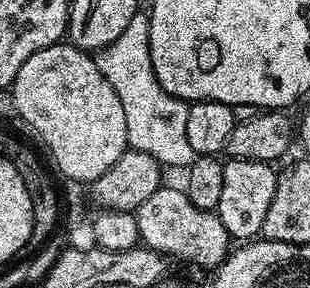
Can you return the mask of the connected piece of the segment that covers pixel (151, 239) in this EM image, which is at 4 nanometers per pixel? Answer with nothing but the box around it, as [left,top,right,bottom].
[133,185,233,268]

